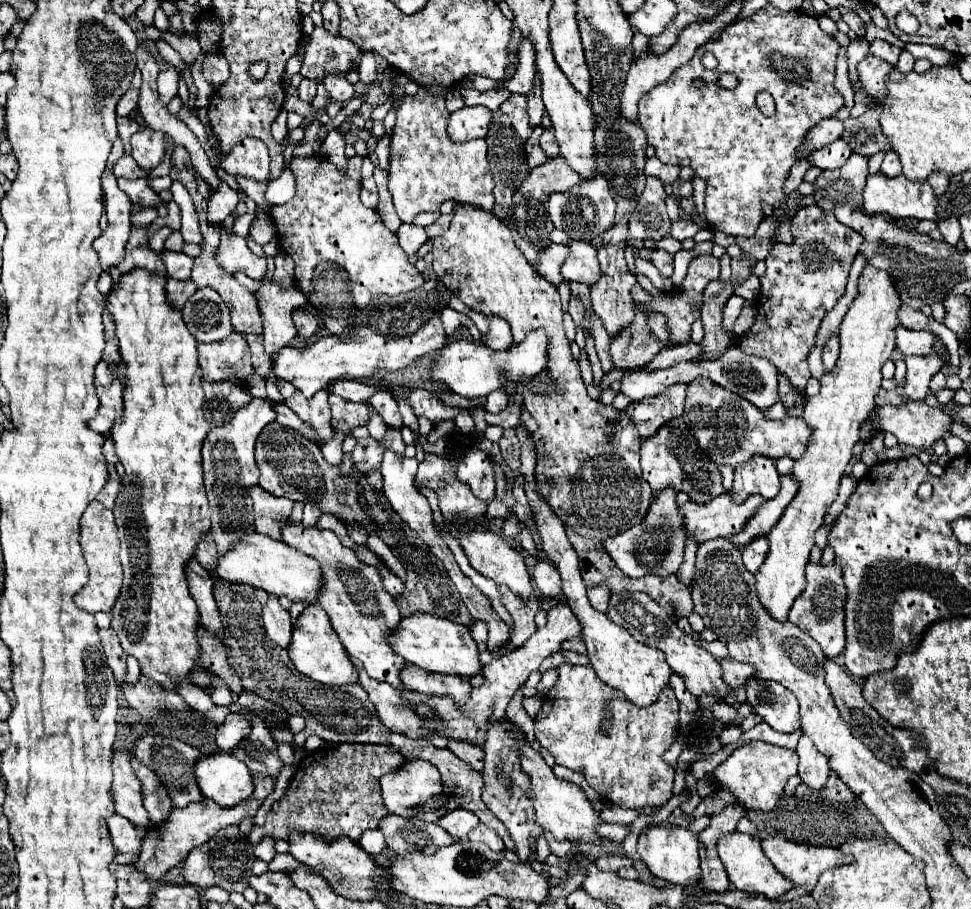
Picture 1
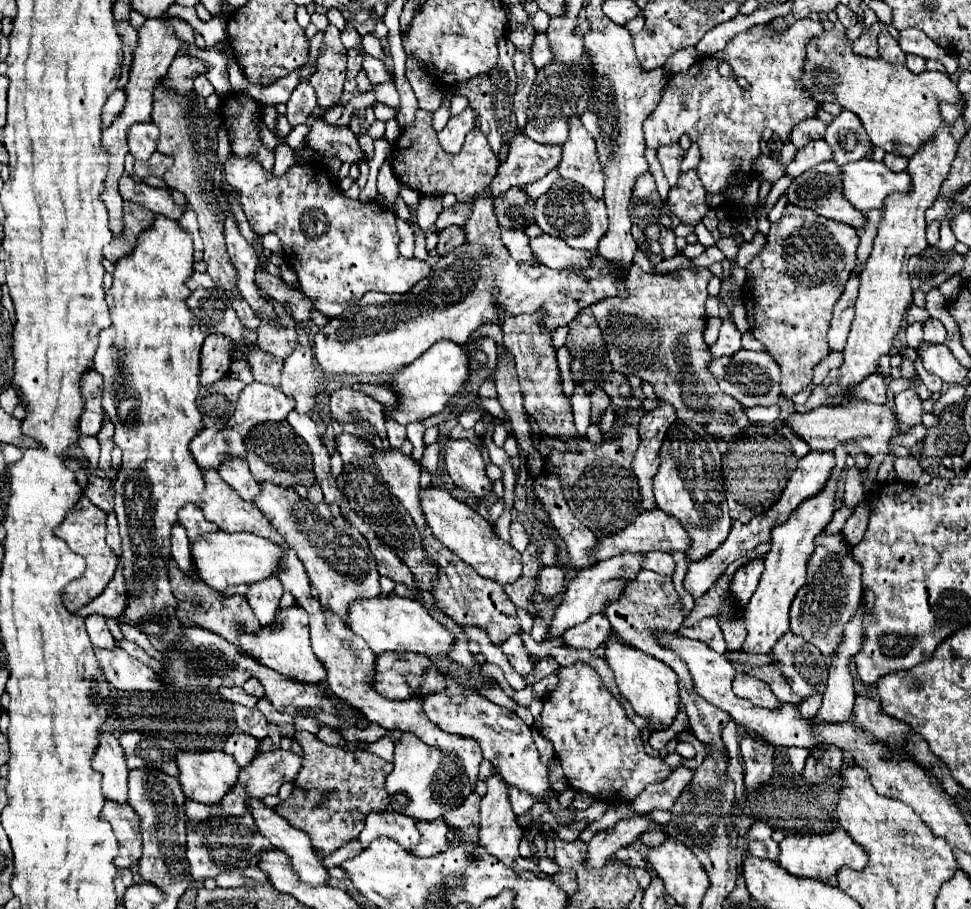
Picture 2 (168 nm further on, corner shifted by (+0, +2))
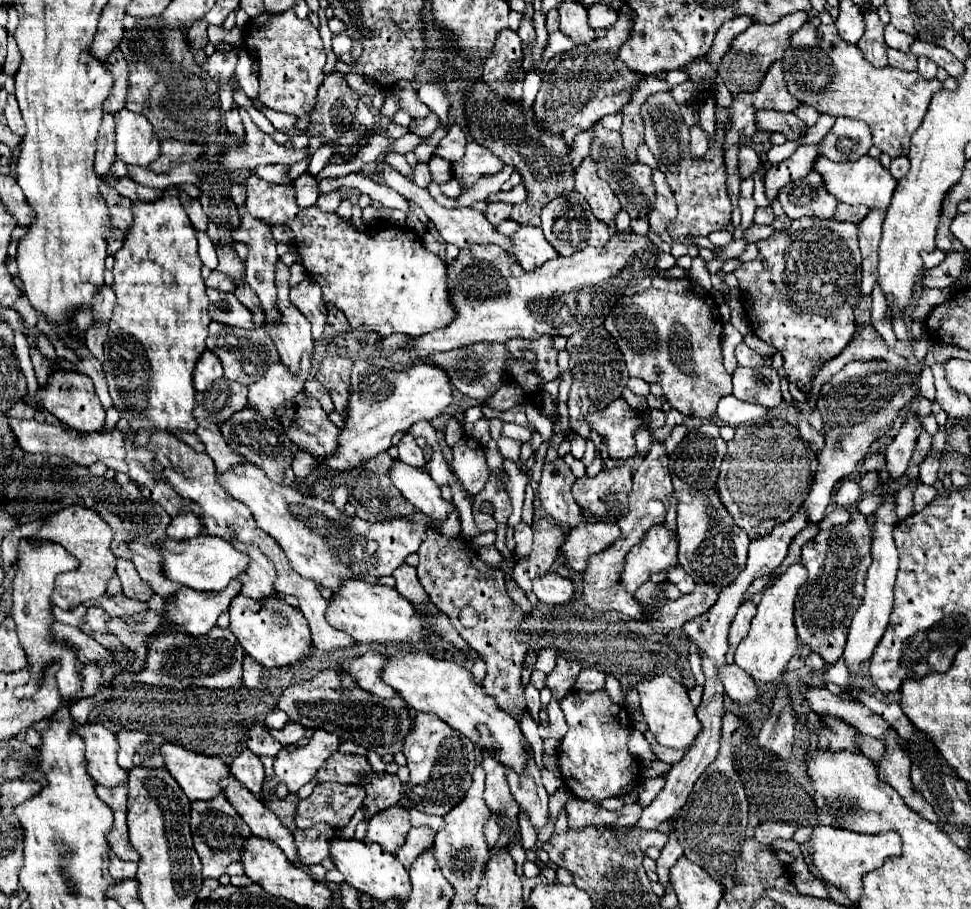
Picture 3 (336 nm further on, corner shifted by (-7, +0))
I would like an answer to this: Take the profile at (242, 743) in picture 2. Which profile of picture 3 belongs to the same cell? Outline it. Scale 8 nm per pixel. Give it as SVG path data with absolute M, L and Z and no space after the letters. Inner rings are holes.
M247 748L241 756L237 756L231 764L231 774L235 774L235 778L239 778L239 782L259 800L263 800L263 778L265 778L265 770L261 760Z

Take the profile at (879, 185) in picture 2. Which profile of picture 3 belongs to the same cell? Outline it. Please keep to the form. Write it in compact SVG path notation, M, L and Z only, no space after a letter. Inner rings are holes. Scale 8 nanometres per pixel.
M819 154L813 162L813 170L821 174L827 192L833 194L839 202L845 204L865 204L869 208L887 208L897 186L897 180L889 174L887 168L881 166L879 160L871 156L863 156L857 162L833 162L827 156Z

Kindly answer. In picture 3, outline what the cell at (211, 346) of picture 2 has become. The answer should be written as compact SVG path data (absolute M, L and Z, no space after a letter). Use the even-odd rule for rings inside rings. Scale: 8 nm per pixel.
M205 350L201 354L201 358L197 360L195 372L193 372L193 388L197 392L205 390L205 386L209 382L213 382L215 378L223 376L223 366L219 362L219 358L215 358L215 354L209 354L209 350Z

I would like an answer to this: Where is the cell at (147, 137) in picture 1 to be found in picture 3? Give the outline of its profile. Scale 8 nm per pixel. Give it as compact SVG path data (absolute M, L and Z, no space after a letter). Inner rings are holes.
M125 108L115 112L115 134L117 160L147 168L155 158L159 158L159 138L155 138L155 132L143 114Z

